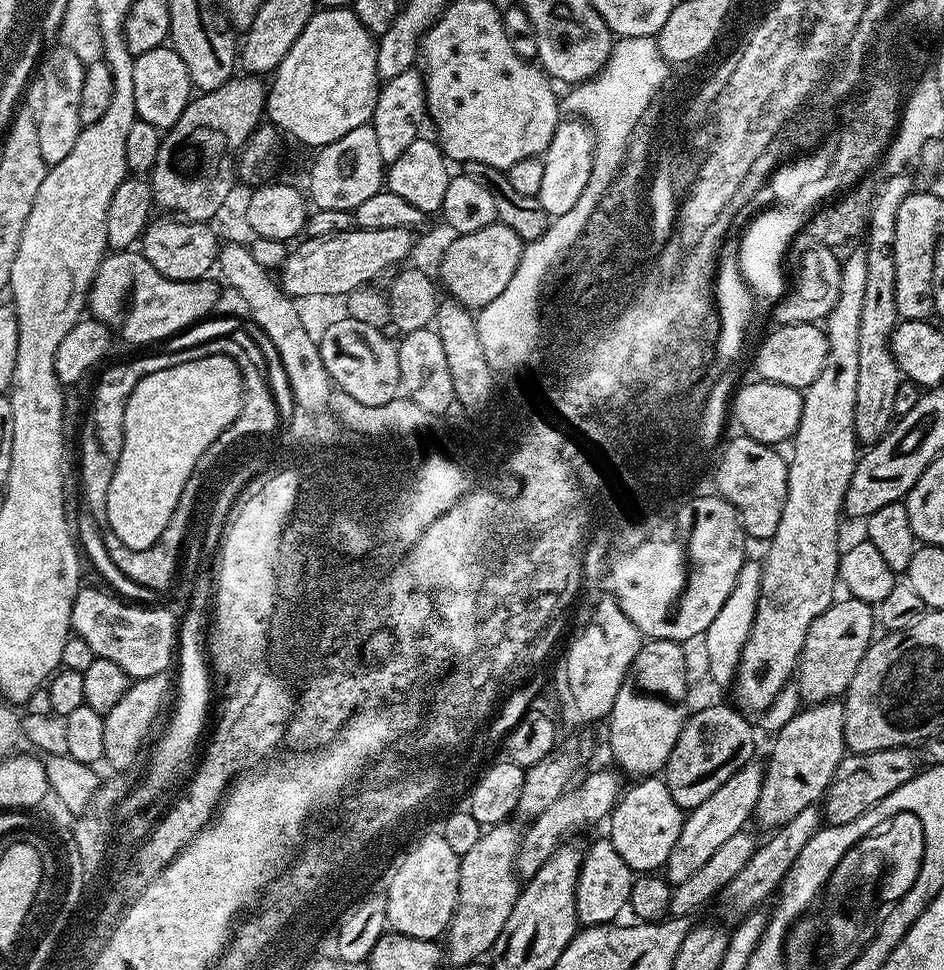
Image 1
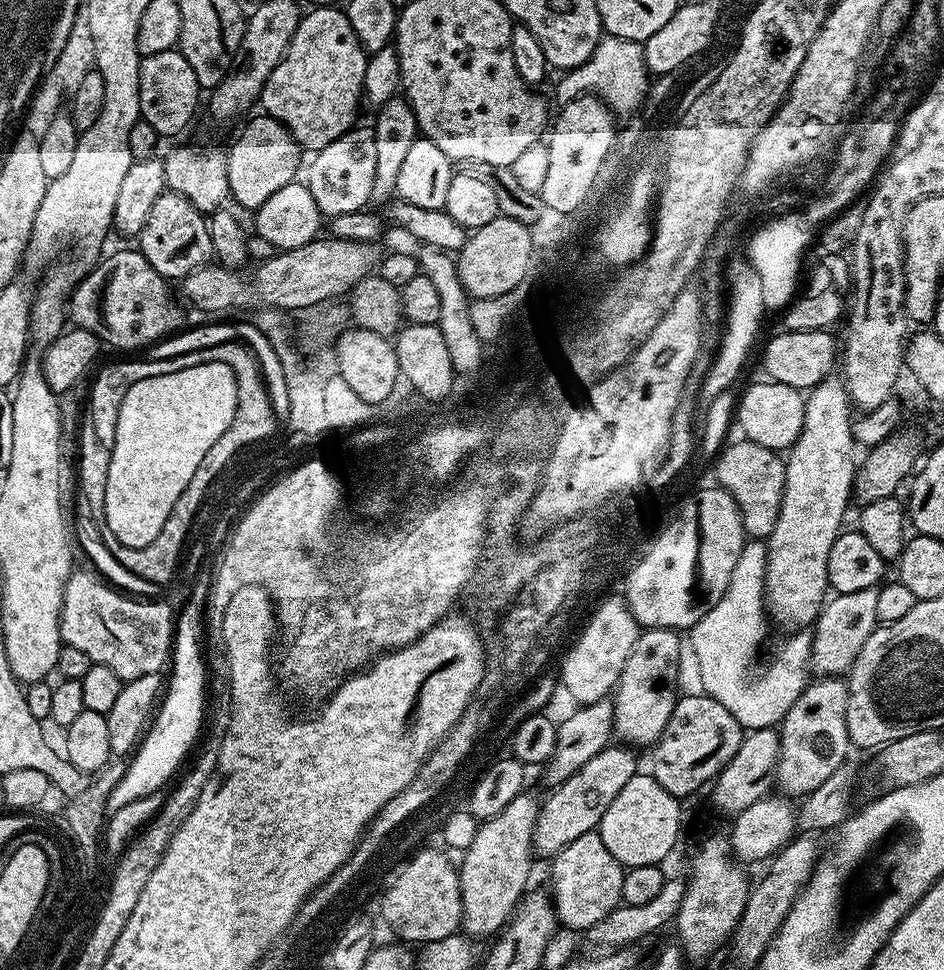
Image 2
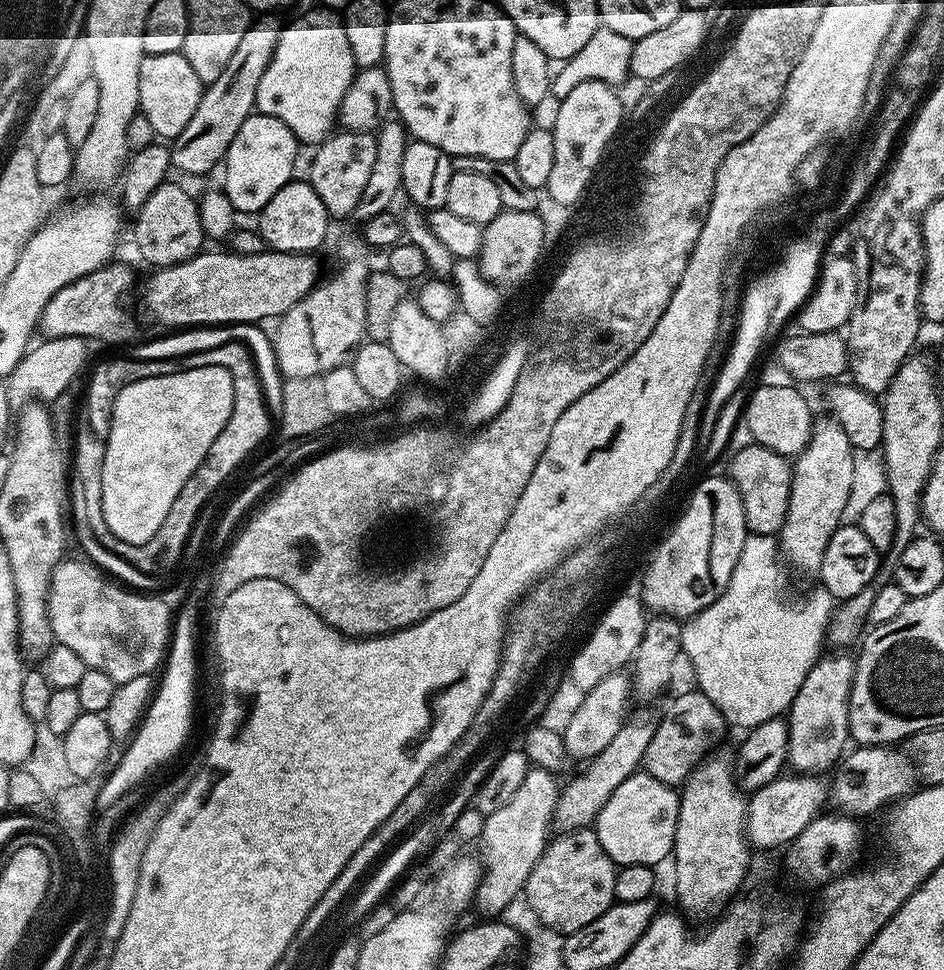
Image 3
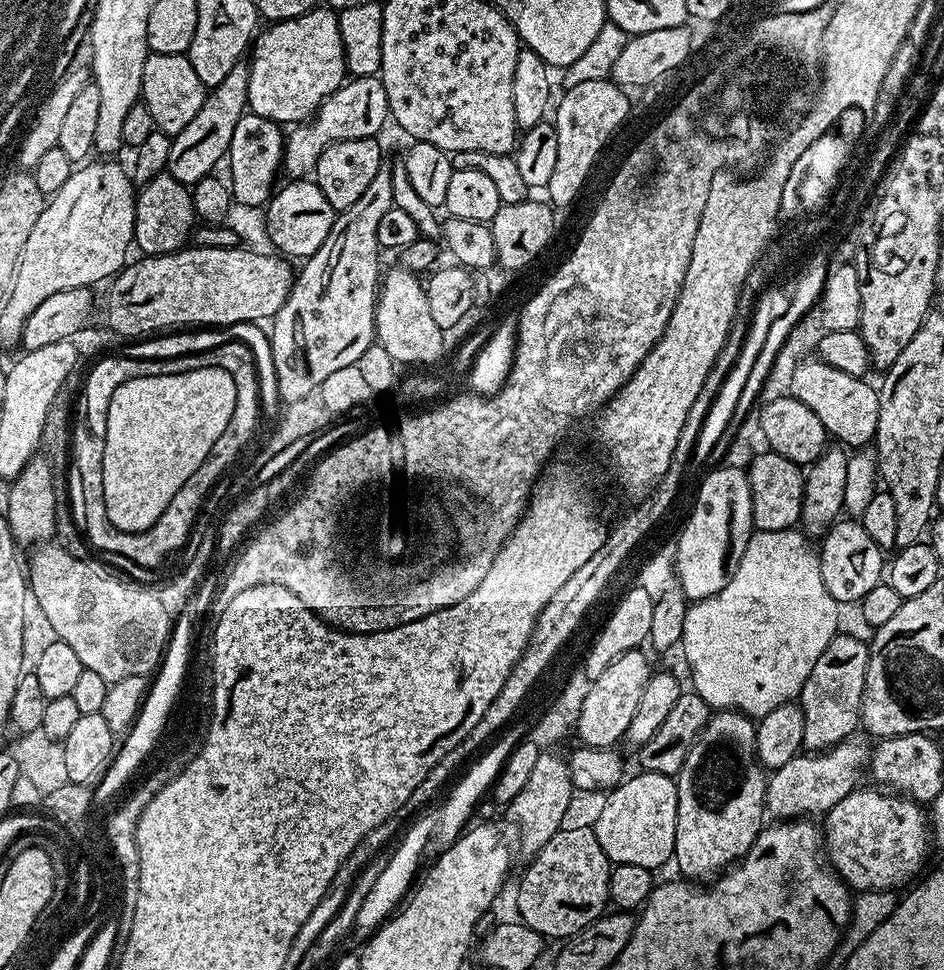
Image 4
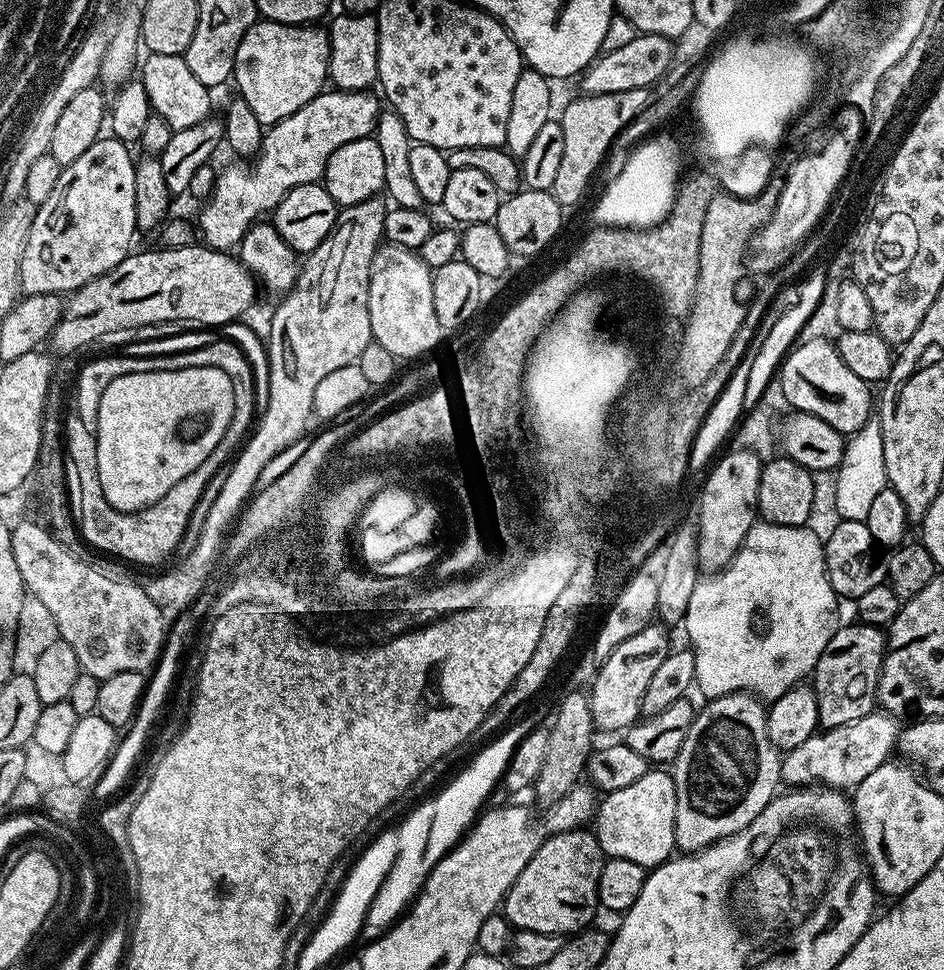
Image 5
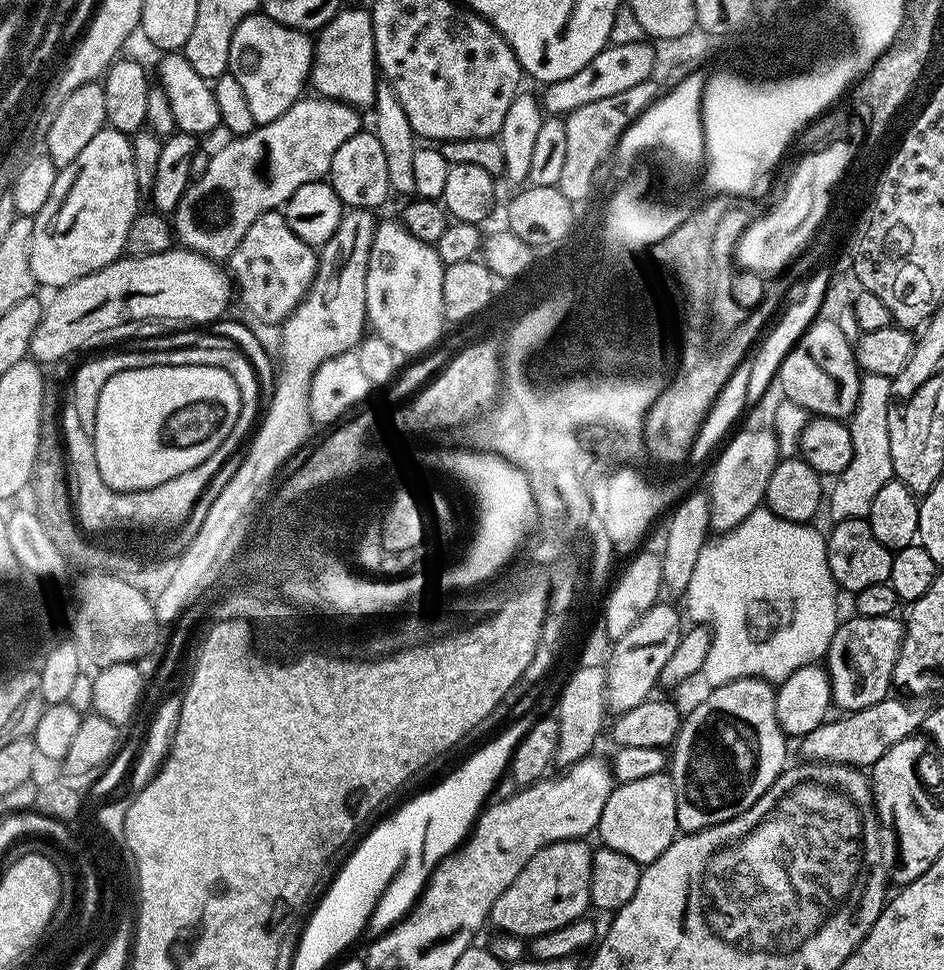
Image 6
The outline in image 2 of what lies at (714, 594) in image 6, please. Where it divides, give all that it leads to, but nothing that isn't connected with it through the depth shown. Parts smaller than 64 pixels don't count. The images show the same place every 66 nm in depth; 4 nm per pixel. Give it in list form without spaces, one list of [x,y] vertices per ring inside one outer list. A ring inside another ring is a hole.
[[[760,542],[745,543],[742,554],[738,558],[738,566],[734,566],[734,574],[730,574],[730,586],[726,590],[726,594],[690,630],[690,636],[692,636],[691,655],[700,665],[703,693],[714,698],[715,701],[721,702],[722,706],[734,715],[740,727],[747,731],[777,727],[789,712],[790,707],[807,688],[810,672],[812,637],[804,630],[789,635],[792,637],[777,650],[776,657],[773,658],[768,668],[762,671],[756,670],[756,655],[760,652],[764,631],[770,628],[764,606],[764,570],[767,566],[767,547]]]

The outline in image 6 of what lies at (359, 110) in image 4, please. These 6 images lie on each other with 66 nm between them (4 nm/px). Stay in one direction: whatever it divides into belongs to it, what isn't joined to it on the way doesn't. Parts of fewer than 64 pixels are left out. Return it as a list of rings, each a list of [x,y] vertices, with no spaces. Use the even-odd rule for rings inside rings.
[[[312,94],[297,100],[294,106],[290,106],[290,110],[286,110],[286,114],[282,114],[282,118],[253,128],[248,136],[229,139],[229,144],[224,144],[217,152],[211,153],[210,166],[206,172],[189,183],[184,197],[178,202],[171,217],[175,239],[192,252],[217,262],[227,261],[238,242],[242,242],[246,230],[254,226],[259,216],[264,212],[283,209],[298,186],[306,186],[306,182],[327,177],[338,146],[362,131],[360,116],[361,113],[350,104],[343,104],[340,100],[326,100]]]

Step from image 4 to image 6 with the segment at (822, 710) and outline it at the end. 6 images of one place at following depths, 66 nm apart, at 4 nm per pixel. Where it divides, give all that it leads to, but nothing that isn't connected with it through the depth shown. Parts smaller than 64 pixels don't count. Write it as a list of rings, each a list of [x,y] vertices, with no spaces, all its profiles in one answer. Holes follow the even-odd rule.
[[[855,614],[849,616],[845,624],[844,621],[837,623],[826,657],[832,702],[844,714],[866,710],[866,706],[874,706],[874,702],[889,699],[888,688],[893,687],[892,675],[906,627],[905,621],[896,620],[895,615],[882,618],[866,618]]]

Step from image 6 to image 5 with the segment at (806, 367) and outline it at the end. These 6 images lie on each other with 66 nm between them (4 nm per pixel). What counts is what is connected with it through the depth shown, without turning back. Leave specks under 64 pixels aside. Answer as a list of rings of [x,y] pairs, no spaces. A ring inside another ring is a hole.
[[[814,338],[793,347],[782,363],[778,377],[782,382],[786,404],[795,411],[812,413],[822,418],[827,425],[834,427],[843,436],[851,436],[864,427],[870,419],[869,383],[856,374],[843,362],[835,343],[825,338]]]

